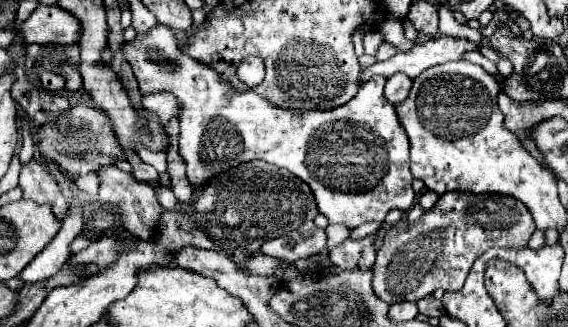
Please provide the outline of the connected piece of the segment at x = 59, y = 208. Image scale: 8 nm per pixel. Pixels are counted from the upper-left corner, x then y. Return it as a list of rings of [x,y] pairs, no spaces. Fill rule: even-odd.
[[[32,159],[22,165],[20,169],[20,185],[22,197],[30,199],[34,203],[50,203],[52,211],[58,221],[66,215],[66,199],[62,195],[62,189],[58,187],[56,179],[50,175],[46,165],[40,159]]]

